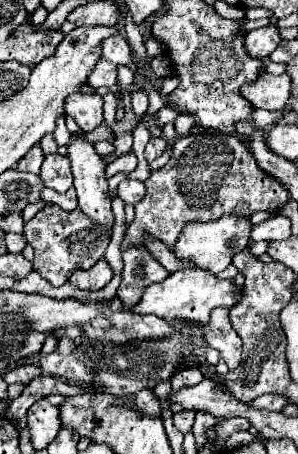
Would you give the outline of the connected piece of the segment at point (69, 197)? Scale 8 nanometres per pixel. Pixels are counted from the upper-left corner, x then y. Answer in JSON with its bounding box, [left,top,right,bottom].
[41,187,77,211]

